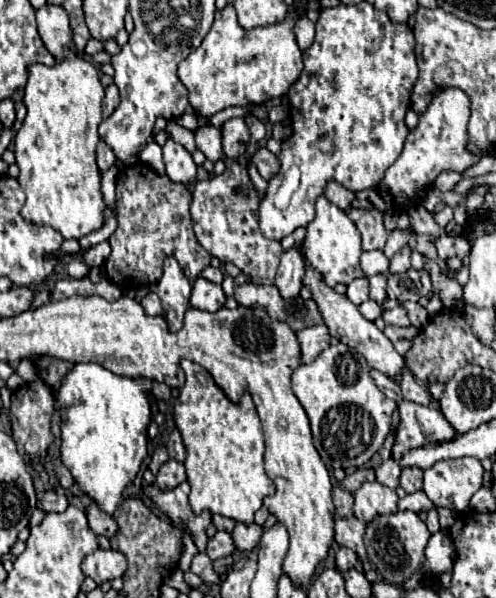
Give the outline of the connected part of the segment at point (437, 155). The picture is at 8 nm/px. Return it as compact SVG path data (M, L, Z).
M446 89L432 99L426 113L422 113L416 129L408 133L400 157L394 161L394 165L388 167L386 177L382 181L382 187L388 189L388 193L394 197L396 207L406 209L410 203L414 203L418 189L430 187L438 173L448 171L448 169L464 171L480 159L480 155L470 153L466 147L468 145L468 131L466 131L468 119L470 119L470 101L464 91Z

